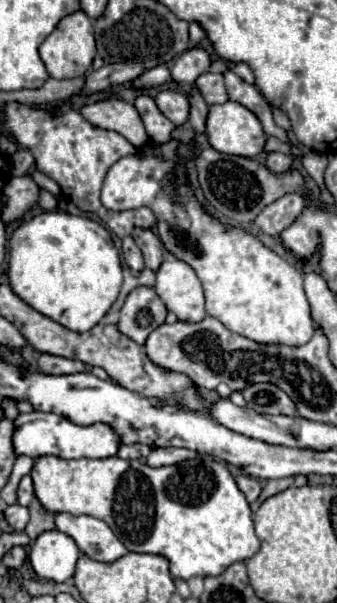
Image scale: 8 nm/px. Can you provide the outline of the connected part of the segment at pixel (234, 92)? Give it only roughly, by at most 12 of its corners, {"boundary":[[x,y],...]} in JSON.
{"boundary":[[232,71],[224,73],[230,101],[248,107],[266,135],[288,143],[274,123],[270,103],[254,85]]}

